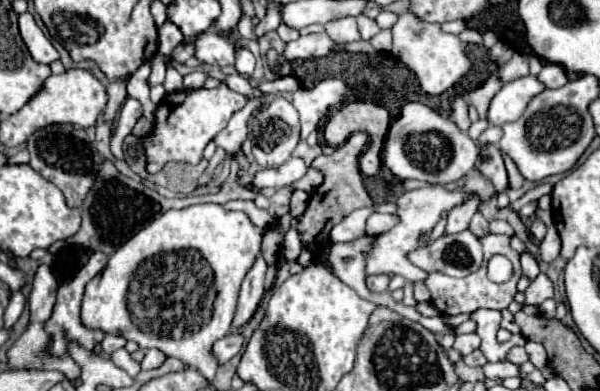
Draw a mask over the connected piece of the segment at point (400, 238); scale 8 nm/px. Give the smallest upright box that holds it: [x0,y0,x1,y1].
[365,185,473,281]

